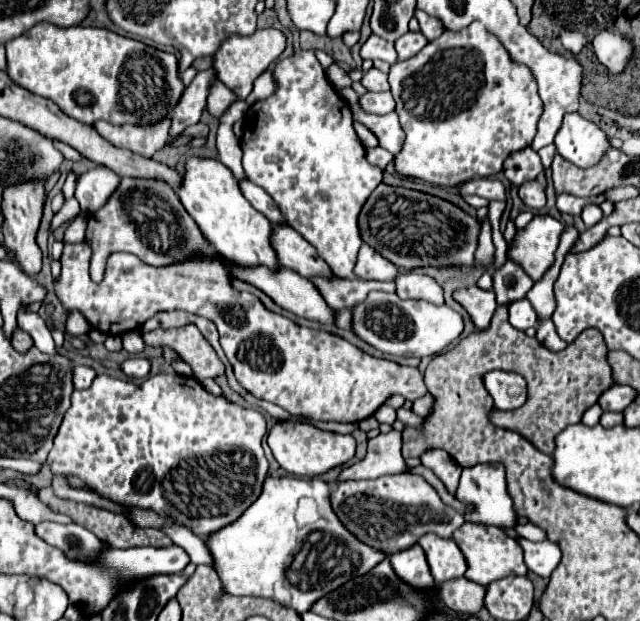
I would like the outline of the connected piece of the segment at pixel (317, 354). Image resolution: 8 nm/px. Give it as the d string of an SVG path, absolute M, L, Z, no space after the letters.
M86 239L80 243L64 245L60 257L62 271L60 277L54 281L54 293L66 311L80 311L94 329L112 335L140 327L148 317L152 317L158 311L180 309L180 311L190 311L198 317L206 317L218 327L220 345L234 367L238 383L258 399L276 403L292 415L304 415L316 421L356 423L370 417L394 393L400 393L408 401L414 401L426 393L422 373L416 367L402 367L388 359L376 359L338 335L326 331L312 331L308 327L298 327L290 319L266 309L264 303L252 293L236 291L232 287L230 271L218 259L194 255L192 259L186 259L182 263L154 267L146 265L132 253L112 253L106 261L104 279L100 283L94 283L90 279L90 259L92 259L92 247Z

